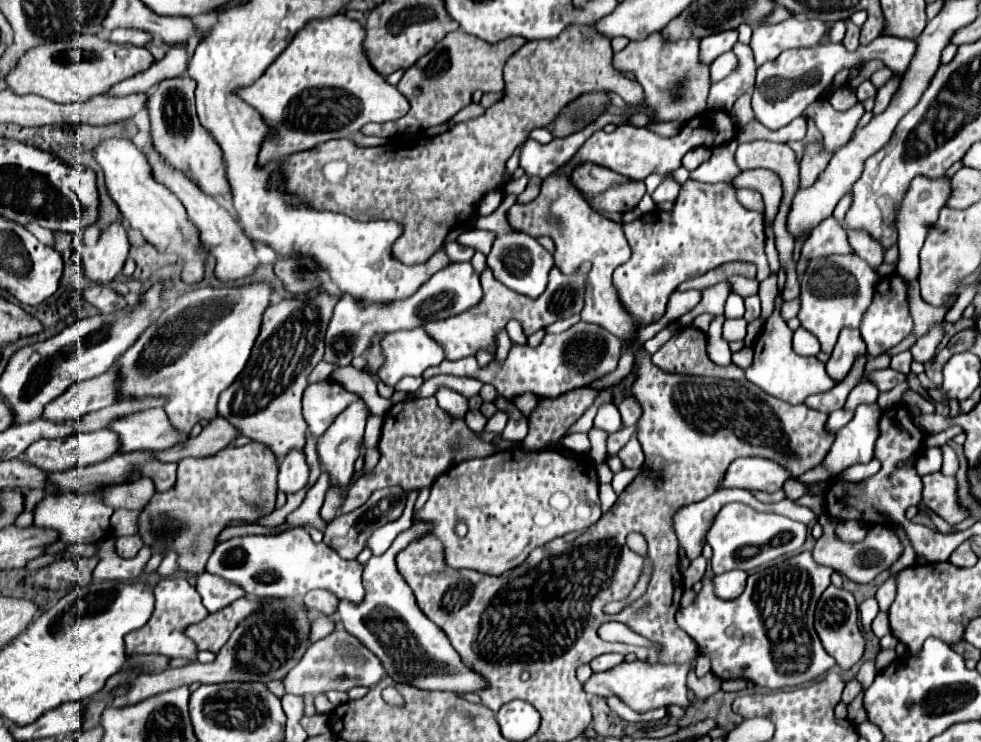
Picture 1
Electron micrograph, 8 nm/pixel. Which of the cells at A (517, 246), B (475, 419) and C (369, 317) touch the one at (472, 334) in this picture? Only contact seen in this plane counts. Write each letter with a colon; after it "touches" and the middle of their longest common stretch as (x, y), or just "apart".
A: touches (516, 291)
B: apart
C: touches (440, 320)

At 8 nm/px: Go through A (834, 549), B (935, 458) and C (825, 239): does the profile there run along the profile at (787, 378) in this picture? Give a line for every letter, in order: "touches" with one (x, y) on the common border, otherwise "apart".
A: apart
B: apart
C: apart

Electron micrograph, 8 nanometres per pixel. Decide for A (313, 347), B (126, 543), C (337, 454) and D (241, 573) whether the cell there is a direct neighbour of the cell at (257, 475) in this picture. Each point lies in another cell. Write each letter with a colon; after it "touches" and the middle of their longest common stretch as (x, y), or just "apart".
A: touches (267, 447)
B: touches (141, 539)
C: apart
D: touches (208, 557)

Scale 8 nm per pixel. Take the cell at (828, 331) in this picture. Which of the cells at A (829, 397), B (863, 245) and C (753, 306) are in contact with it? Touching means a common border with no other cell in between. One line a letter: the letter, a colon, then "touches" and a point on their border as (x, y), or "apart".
A: apart
B: touches (865, 260)
C: apart

